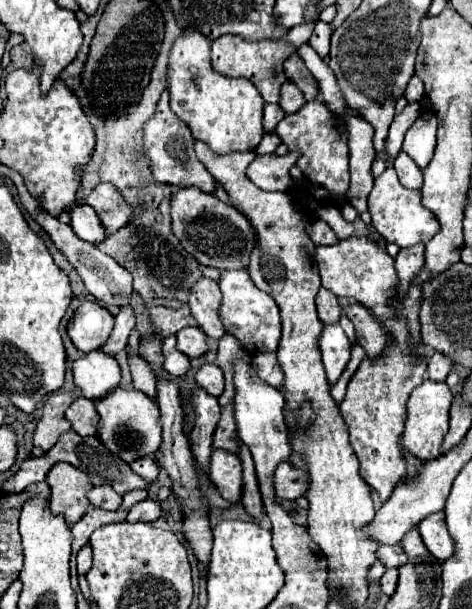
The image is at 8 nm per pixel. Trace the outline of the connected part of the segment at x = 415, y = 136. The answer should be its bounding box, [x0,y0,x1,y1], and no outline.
[402,111,438,169]

